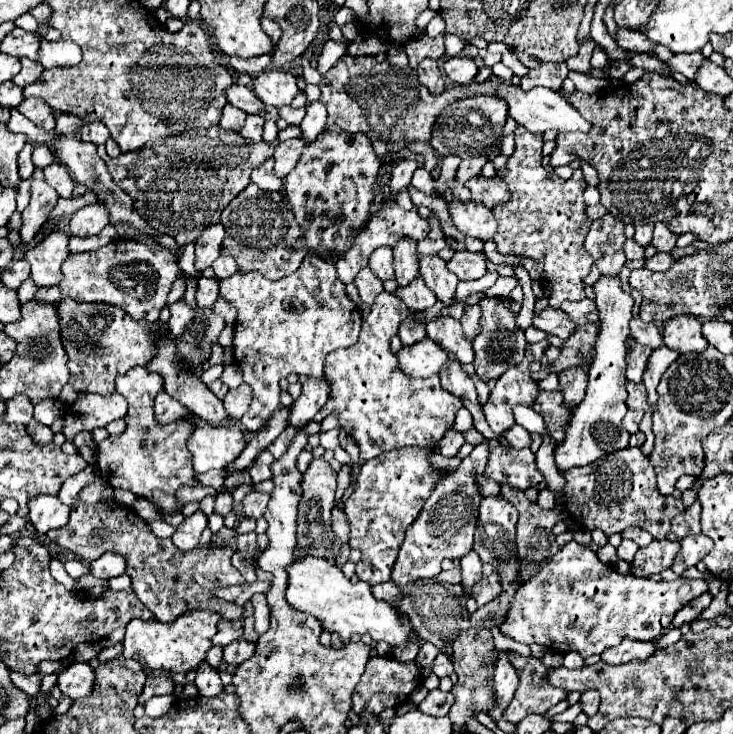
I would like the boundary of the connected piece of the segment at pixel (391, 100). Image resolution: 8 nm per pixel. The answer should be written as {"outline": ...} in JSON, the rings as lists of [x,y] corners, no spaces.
{"outline":[[[344,54],[318,82],[322,94],[320,100],[328,110],[326,126],[340,126],[346,132],[364,132],[372,138],[374,152],[378,156],[390,152],[396,154],[406,148],[406,142],[428,142],[436,116],[448,104],[458,98],[474,94],[494,94],[498,82],[488,80],[484,84],[470,84],[460,88],[446,88],[442,96],[430,96],[426,86],[418,84],[416,72],[406,68],[392,68],[388,62],[376,62],[374,56],[350,56]]]}

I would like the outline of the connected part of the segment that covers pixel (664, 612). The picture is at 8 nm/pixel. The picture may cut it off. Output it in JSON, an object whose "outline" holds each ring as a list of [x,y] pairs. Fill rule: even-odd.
{"outline":[[[568,542],[542,568],[542,572],[522,584],[514,594],[502,634],[522,644],[548,646],[552,652],[578,652],[582,658],[602,654],[624,638],[658,640],[672,624],[674,614],[690,600],[708,592],[706,580],[654,582],[648,578],[622,576],[612,566],[602,564],[598,556],[578,542]]]}

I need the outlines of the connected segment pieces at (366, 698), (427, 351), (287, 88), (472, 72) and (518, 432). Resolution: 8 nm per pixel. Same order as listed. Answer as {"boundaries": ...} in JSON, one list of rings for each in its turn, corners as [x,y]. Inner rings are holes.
{"boundaries":[[[[374,656],[368,660],[366,670],[362,674],[362,680],[358,682],[358,688],[352,694],[352,710],[360,716],[362,712],[372,712],[380,714],[386,708],[396,708],[398,704],[406,702],[410,692],[416,688],[422,681],[420,668],[416,662],[402,664],[394,658],[384,658],[384,656]]],[[[424,338],[412,346],[404,346],[396,354],[396,358],[402,372],[412,378],[426,378],[438,374],[448,364],[448,354],[430,338]]],[[[264,70],[258,74],[258,78],[254,78],[254,94],[264,104],[276,108],[290,104],[298,92],[300,92],[298,78],[292,72]]],[[[456,56],[444,62],[444,72],[456,84],[470,84],[478,72],[478,66],[472,58]]],[[[514,424],[512,428],[510,428],[510,432],[504,432],[504,436],[502,436],[512,448],[526,448],[526,446],[530,446],[530,434],[522,428],[522,426],[518,426],[518,424]]]]}

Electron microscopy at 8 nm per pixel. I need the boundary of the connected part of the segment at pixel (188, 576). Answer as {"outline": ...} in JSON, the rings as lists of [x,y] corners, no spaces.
{"outline":[[[78,502],[72,508],[70,522],[54,532],[46,534],[58,546],[74,552],[86,562],[94,562],[104,552],[116,552],[126,556],[126,574],[132,578],[132,588],[136,596],[146,604],[146,608],[160,622],[174,622],[186,610],[216,610],[228,620],[244,618],[244,608],[236,604],[226,604],[224,600],[210,600],[214,588],[244,584],[244,576],[232,566],[230,556],[234,550],[230,546],[212,548],[212,544],[199,545],[191,552],[178,550],[170,538],[156,538],[150,526],[128,506],[118,502],[98,502],[86,504]]]}

